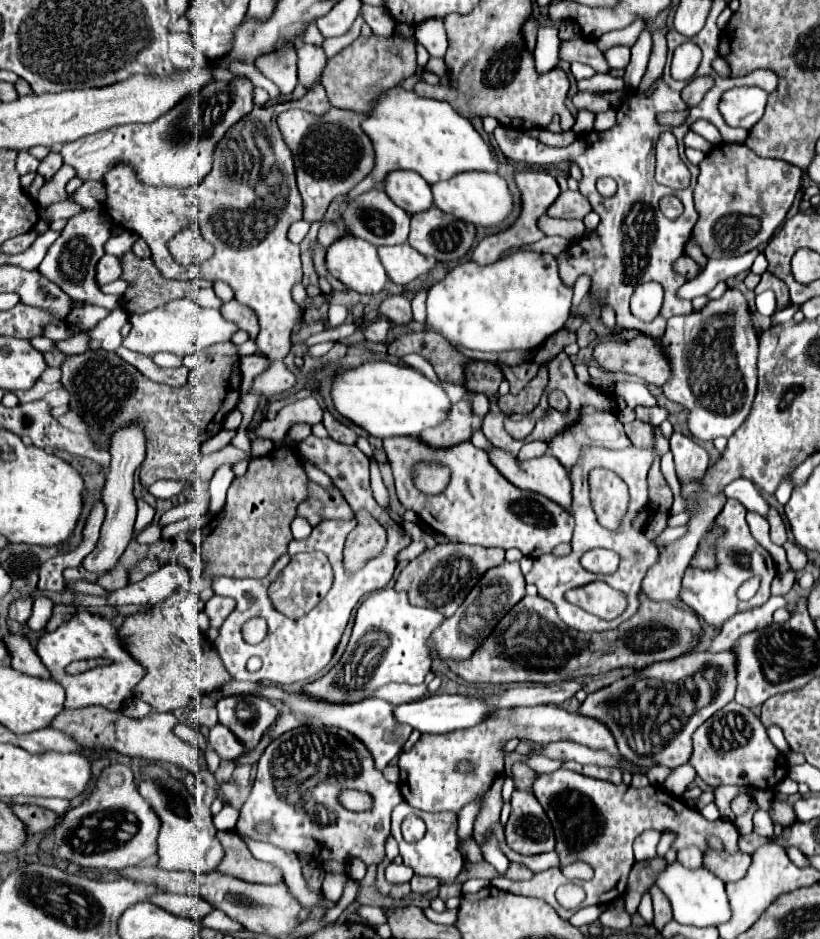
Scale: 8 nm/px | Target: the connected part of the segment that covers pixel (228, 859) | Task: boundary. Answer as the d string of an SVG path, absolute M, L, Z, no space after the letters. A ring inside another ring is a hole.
M228 830L224 832L224 864L220 864L220 872L228 874L228 876L236 876L240 880L248 880L252 882L252 878L256 878L256 882L260 884L274 884L282 880L282 872L266 862L256 860L250 850L246 848L244 840Z

